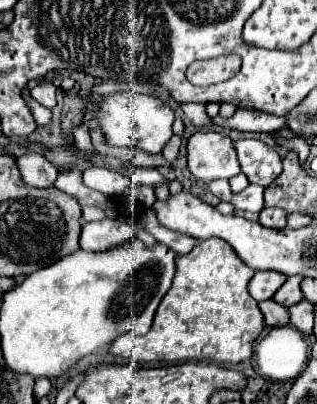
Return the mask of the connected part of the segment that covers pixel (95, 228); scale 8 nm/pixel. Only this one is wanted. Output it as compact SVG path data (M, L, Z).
M102 219L96 223L84 223L80 233L80 249L88 253L110 251L122 247L136 237L136 229L116 219Z

